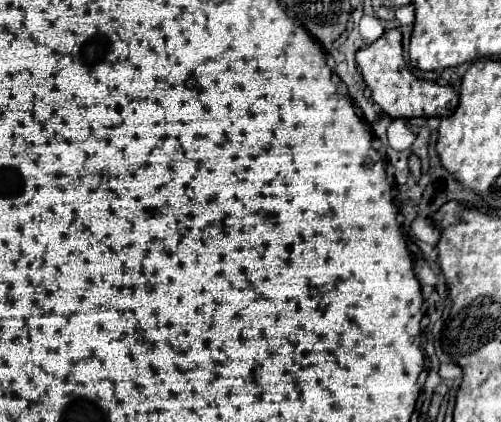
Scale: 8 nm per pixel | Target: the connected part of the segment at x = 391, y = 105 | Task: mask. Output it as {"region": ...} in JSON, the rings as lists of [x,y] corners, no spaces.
{"region":[[[388,29],[378,41],[356,53],[356,63],[362,69],[366,85],[372,89],[372,101],[378,103],[394,119],[410,117],[448,117],[458,105],[458,93],[450,85],[438,85],[434,81],[422,81],[414,77],[402,57],[402,33],[400,29]]]}

